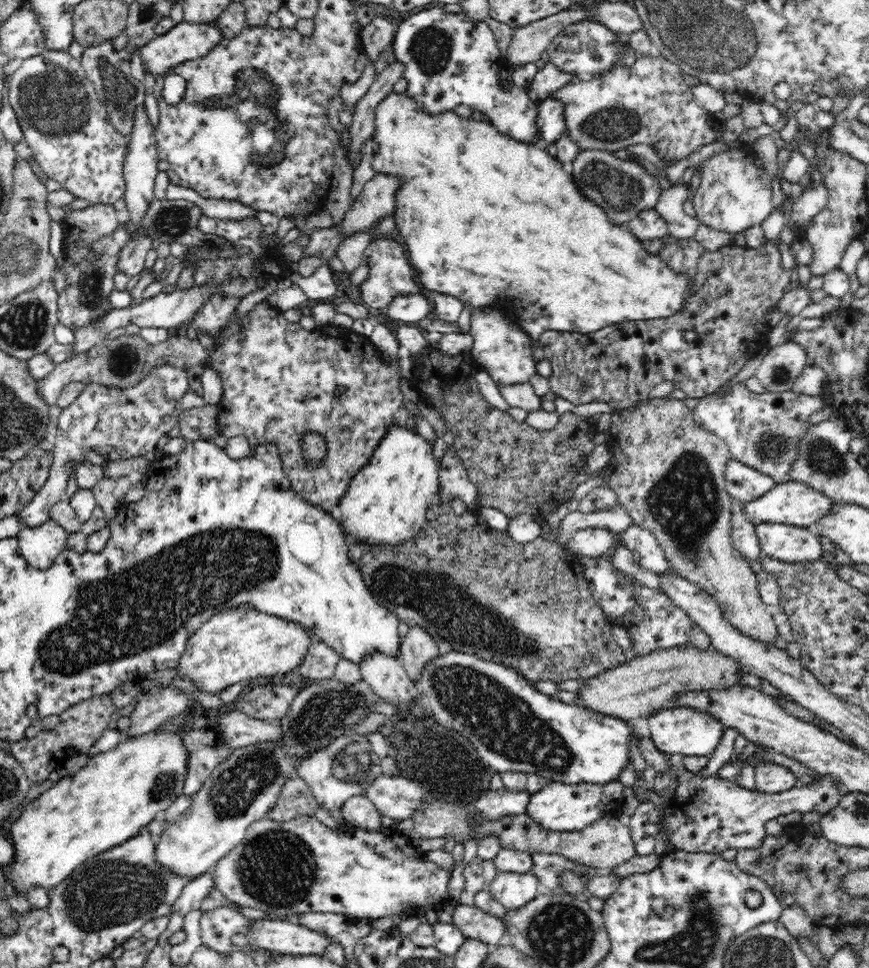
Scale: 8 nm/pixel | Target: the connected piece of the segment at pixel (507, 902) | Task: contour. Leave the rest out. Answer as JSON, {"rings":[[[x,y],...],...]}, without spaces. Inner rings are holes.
{"rings":[[[502,872],[492,880],[488,892],[507,912],[525,906],[541,893],[538,878],[528,872]]]}

